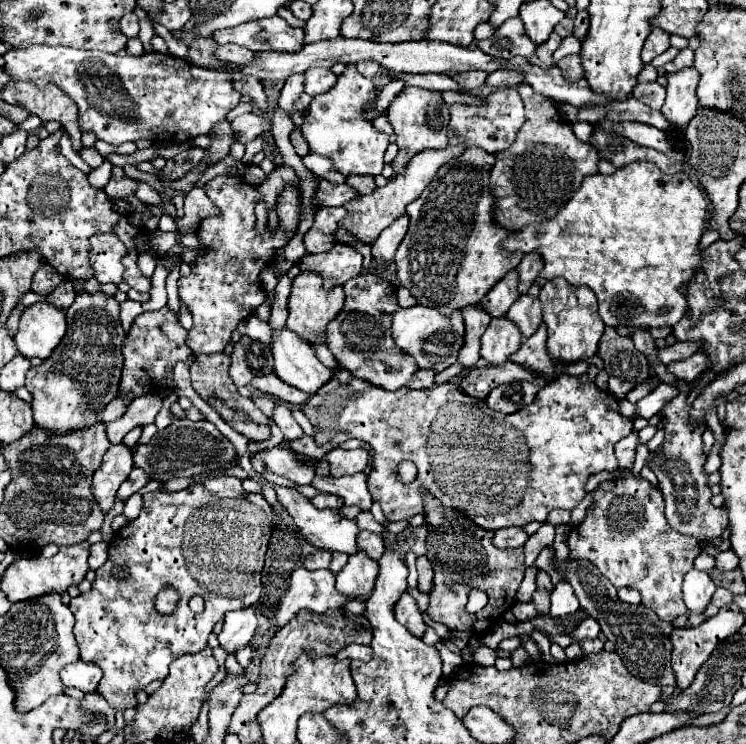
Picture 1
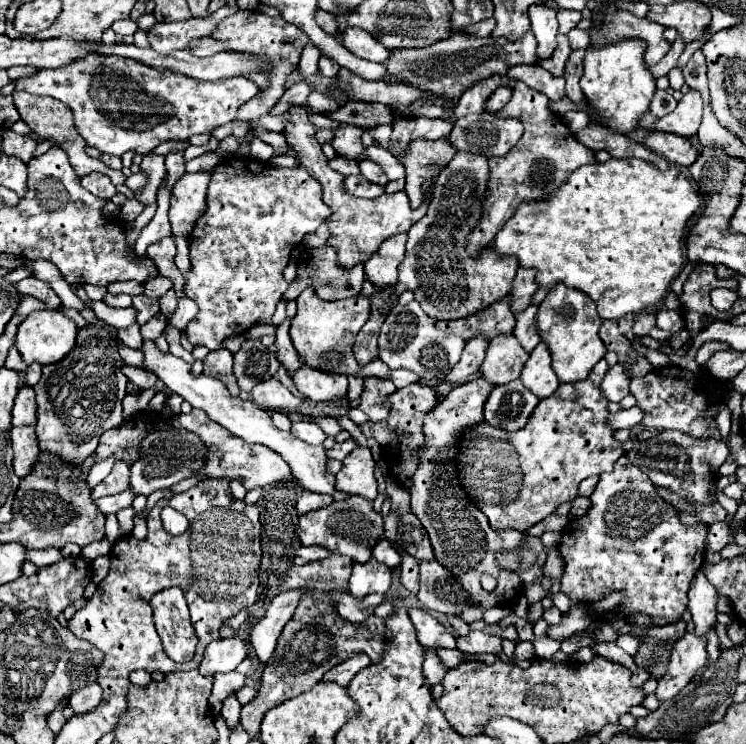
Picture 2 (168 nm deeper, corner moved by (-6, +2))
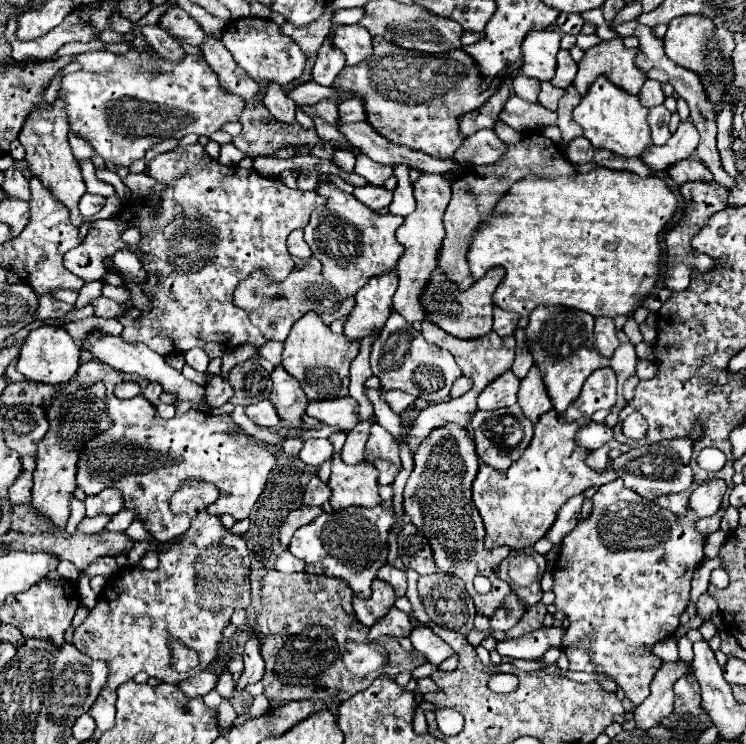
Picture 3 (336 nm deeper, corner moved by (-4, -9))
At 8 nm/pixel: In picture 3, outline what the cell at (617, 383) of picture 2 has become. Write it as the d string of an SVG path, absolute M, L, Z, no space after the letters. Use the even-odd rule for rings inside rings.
M539 306L529 316L529 324L525 328L527 344L533 354L535 366L541 370L543 384L557 412L565 412L567 406L579 396L583 382L597 368L603 368L603 366L611 366L617 376L617 404L611 408L611 412L621 412L627 404L623 398L623 384L629 376L635 374L637 356L635 356L633 344L629 342L621 344L621 348L617 348L615 356L611 358L601 356L593 344L593 322L595 318L589 316L587 312L565 308L565 306Z

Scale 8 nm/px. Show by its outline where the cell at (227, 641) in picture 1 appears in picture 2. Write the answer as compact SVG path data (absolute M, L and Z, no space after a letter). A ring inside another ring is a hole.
M233 635L229 639L211 641L205 649L205 657L199 665L199 671L203 675L233 671L247 657L247 651L249 651L249 643L241 639L239 635Z

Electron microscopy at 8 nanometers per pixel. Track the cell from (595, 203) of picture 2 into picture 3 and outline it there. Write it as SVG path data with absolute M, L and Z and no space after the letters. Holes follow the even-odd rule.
M595 166L591 172L587 174L575 174L575 176L535 176L529 174L525 178L521 178L519 182L515 182L509 192L503 196L503 200L499 200L499 204L495 206L493 214L483 220L483 228L477 228L471 240L471 248L467 252L467 262L469 262L469 270L471 276L475 280L475 276L485 276L485 272L493 266L503 266L505 268L505 278L501 280L501 284L497 286L495 294L493 294L493 304L499 306L501 310L511 310L517 312L519 316L529 316L537 306L569 306L569 308L577 308L583 310L595 318L599 316L609 316L615 318L619 314L633 314L633 310L643 302L645 294L649 294L657 280L659 280L659 232L665 228L665 224L671 220L671 216L677 210L677 194L673 194L667 184L657 178L657 176L649 176L649 178L641 178L633 172L619 172L619 170L609 170L609 168L601 168Z

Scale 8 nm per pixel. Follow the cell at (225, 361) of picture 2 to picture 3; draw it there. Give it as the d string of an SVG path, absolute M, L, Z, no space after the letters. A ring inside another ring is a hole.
M209 376L209 384L207 384L205 392L207 392L209 404L213 404L213 408L223 406L233 396L233 388L221 376Z

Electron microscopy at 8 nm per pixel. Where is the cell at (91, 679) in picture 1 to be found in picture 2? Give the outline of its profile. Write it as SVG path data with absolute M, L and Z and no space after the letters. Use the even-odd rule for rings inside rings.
M97 681L87 683L83 689L77 689L71 697L69 697L69 705L75 709L75 713L85 713L85 711L93 711L95 705L99 705L103 697L103 689L97 685Z

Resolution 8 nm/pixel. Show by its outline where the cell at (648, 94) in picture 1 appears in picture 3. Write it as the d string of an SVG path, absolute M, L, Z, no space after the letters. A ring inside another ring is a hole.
M665 106L649 108L647 122L649 122L651 138L653 138L655 146L661 146L661 144L665 144L669 140L669 136L671 136L671 132L669 132L669 118L671 118L671 112Z

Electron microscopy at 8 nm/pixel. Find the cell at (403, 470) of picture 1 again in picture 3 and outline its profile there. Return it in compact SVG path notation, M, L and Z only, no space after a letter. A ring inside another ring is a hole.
M449 426L437 428L431 436L419 446L413 456L415 468L405 484L403 492L403 510L411 518L411 522L427 536L433 552L435 564L441 572L459 576L469 592L473 590L473 578L483 574L491 580L493 588L489 594L477 594L475 606L485 616L491 616L503 602L503 598L511 592L509 584L497 576L497 566L507 558L509 548L485 550L483 546L483 520L471 500L471 484L479 472L479 458L475 454L475 442L469 432Z

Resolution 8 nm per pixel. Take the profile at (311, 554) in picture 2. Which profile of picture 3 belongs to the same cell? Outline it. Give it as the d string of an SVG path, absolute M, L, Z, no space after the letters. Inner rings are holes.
M285 550L285 552L277 558L277 562L275 562L275 570L285 572L285 574L291 574L291 572L303 572L303 566L305 566L305 562L299 560L299 558L295 558L289 550Z

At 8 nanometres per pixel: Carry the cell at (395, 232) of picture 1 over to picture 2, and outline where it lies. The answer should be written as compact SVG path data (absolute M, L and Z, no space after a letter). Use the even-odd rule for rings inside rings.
M397 233L389 237L377 253L373 253L365 263L367 279L377 287L389 287L397 283L397 267L405 257L407 233Z

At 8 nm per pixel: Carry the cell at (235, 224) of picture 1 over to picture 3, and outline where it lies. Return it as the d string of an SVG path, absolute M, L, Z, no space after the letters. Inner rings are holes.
M193 144L193 146L187 146L187 148L179 148L179 146L177 146L173 152L165 152L165 154L155 156L155 158L151 160L151 164L149 164L147 174L149 174L151 178L155 178L157 182L165 184L165 190L161 190L161 194L159 194L159 202L157 202L157 204L147 204L147 202L143 202L143 204L125 204L125 208L121 208L117 216L107 218L107 220L95 220L95 222L91 224L91 230L89 230L87 238L85 238L77 248L69 250L69 252L63 256L65 268L69 268L69 272L77 274L77 276L79 276L81 280L85 280L85 282L99 280L99 278L101 278L103 274L107 274L107 272L115 272L115 274L119 274L119 276L123 278L123 286L131 292L131 300L129 300L127 304L123 304L123 306L125 306L125 316L121 316L121 318L117 318L117 320L123 324L123 334L121 334L121 338L127 340L127 342L143 342L143 344L147 344L151 350L155 350L157 354L164 357L175 352L187 352L187 350L191 350L191 348L195 348L195 346L205 348L207 342L217 342L217 344L223 344L225 348L235 348L235 346L241 346L241 344L253 344L253 346L261 348L267 340L265 340L265 338L261 336L261 332L251 324L251 320L247 318L247 314L245 314L241 308L237 308L237 306L231 304L231 294L233 294L235 286L237 286L243 278L247 278L251 272L255 272L255 270L259 270L259 268L263 268L263 270L267 272L267 276L269 276L271 280L277 280L277 282L279 282L279 280L285 280L285 276L289 276L289 272L293 270L295 264L293 264L293 260L291 260L291 256L289 256L289 252L287 252L285 240L287 240L289 232L307 226L309 214L311 214L319 204L325 204L325 198L323 198L321 194L317 194L315 190L309 190L309 192L291 190L291 188L287 188L279 178L261 176L261 174L259 174L257 170L253 170L253 168L223 166L223 164L219 164L217 160L209 158L209 154L203 150L201 144ZM163 220L169 220L169 224L165 226L165 230L163 230ZM129 228L139 228L139 232L141 232L141 242L139 242L139 246L129 246L129 244L125 244L125 242L121 240L121 234L123 234L125 230L129 230ZM119 250L129 250L129 252L133 252L133 254L139 256L139 260L141 260L141 264L143 264L143 270L145 270L145 274L147 274L147 278L145 278L143 282L133 282L133 280L125 278L125 276L115 268L115 264L113 264L113 254L119 252ZM139 333L142 333L142 336L139 336Z

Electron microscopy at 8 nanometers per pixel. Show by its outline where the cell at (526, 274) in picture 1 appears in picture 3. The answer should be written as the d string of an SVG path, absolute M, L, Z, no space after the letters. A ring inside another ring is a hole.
M495 308L495 318L493 318L493 330L499 336L509 336L515 332L515 326L519 322L519 316L513 312L503 312L501 308Z

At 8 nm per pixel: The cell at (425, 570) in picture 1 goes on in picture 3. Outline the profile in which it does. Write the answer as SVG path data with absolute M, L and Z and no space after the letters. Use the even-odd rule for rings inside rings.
M435 572L419 578L419 596L431 620L447 630L467 634L473 628L475 606L461 578Z

